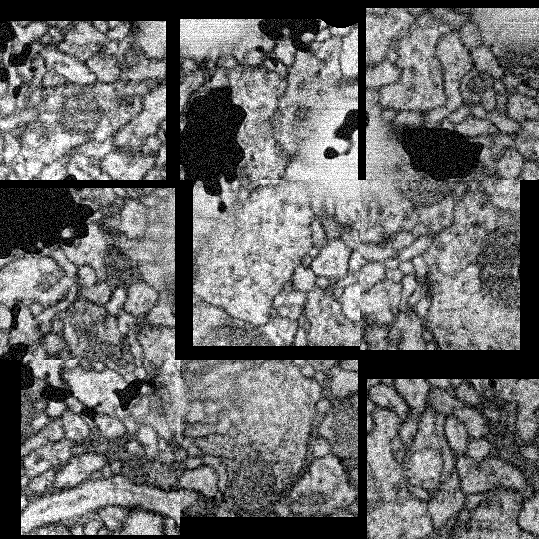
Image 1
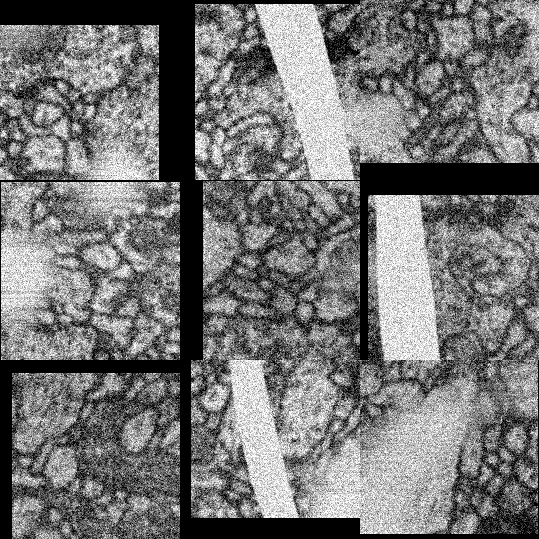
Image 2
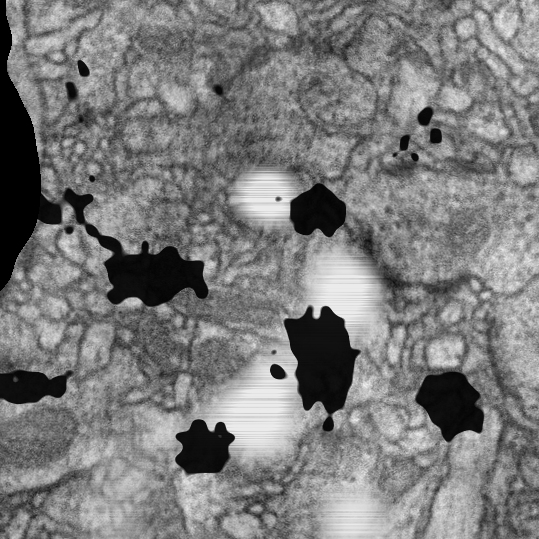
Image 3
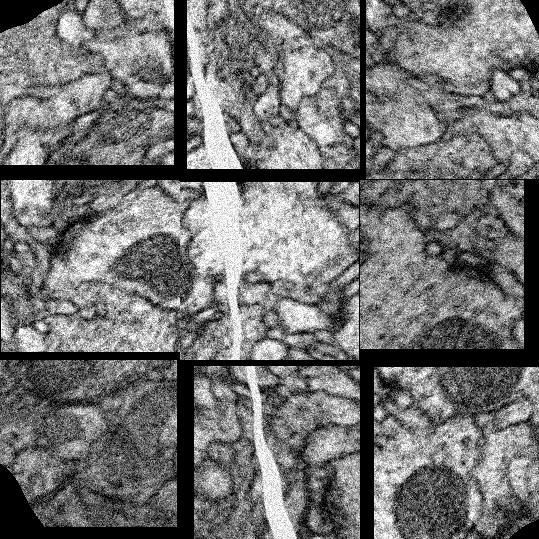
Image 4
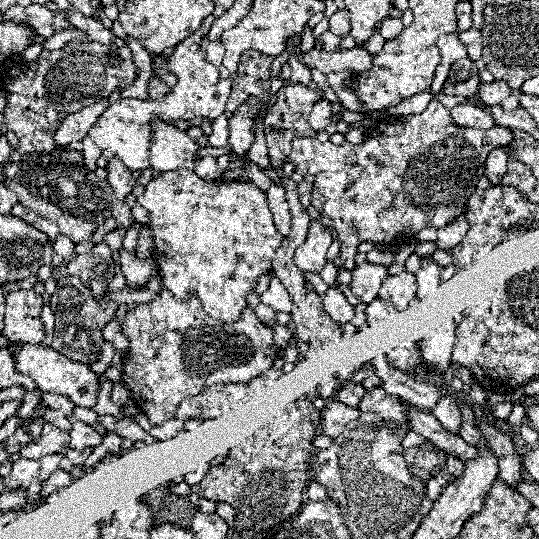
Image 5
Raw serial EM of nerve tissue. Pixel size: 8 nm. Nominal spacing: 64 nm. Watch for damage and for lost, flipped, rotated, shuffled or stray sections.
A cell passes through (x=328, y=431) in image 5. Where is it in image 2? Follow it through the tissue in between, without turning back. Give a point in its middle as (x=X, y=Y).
(x=403, y=396)

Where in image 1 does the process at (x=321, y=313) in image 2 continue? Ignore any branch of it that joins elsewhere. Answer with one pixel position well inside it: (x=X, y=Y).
(x=472, y=127)

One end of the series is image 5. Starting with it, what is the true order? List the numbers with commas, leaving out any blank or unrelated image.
5, 4, 1, 3, 2

